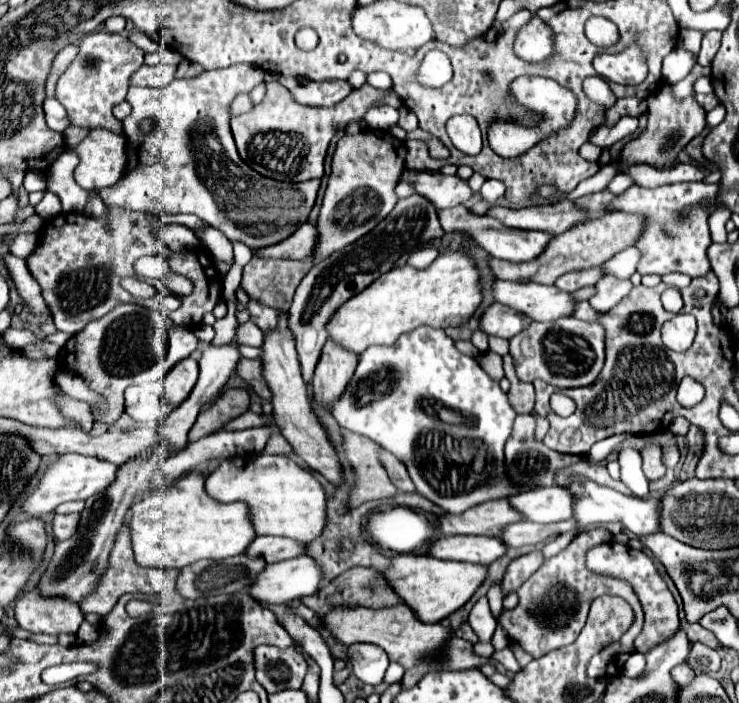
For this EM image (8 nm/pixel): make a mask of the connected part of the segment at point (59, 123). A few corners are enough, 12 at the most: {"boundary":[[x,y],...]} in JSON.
{"boundary":[[55,98],[45,100],[45,120],[55,132],[69,126],[67,112]]}

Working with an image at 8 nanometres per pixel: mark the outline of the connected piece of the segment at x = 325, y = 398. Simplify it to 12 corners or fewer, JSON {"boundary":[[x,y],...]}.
{"boundary":[[325,342],[313,392],[331,408],[357,366],[357,356]]}

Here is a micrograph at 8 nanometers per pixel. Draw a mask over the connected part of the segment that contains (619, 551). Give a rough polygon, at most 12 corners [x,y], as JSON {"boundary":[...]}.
{"boundary":[[589,550],[593,572],[627,580],[643,612],[633,642],[647,652],[679,628],[677,602],[645,552]]}

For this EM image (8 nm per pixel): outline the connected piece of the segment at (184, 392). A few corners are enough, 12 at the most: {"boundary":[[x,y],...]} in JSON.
{"boundary":[[193,356],[163,378],[165,400],[179,406],[193,390],[199,364]]}

